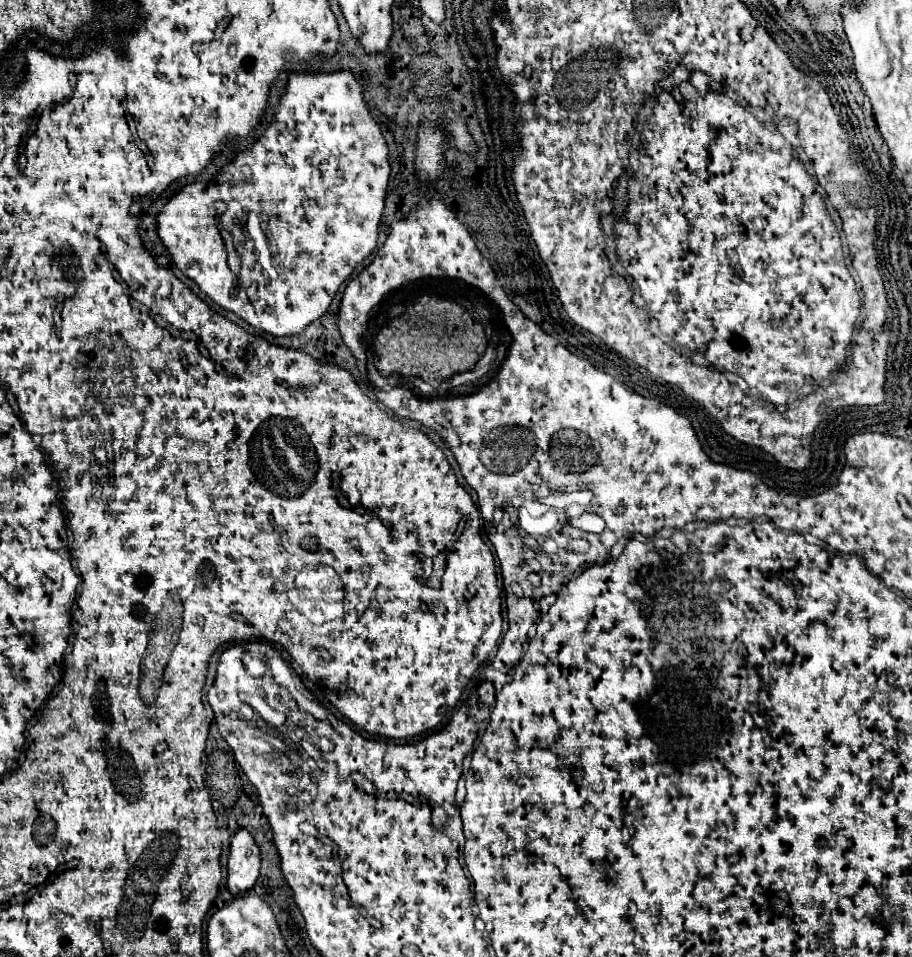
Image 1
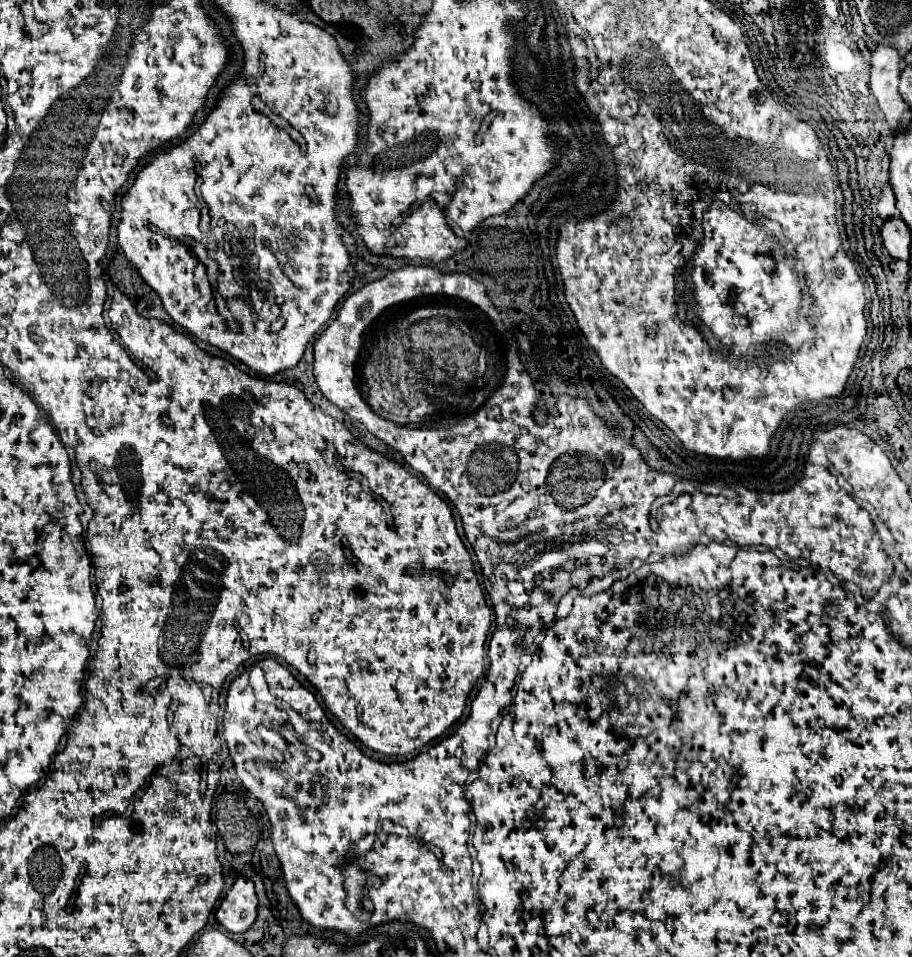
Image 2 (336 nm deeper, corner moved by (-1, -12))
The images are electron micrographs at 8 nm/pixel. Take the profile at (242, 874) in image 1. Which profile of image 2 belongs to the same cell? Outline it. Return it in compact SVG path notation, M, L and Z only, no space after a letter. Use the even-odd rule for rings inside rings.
M237 878L215 912L217 922L233 934L247 932L257 918L257 894L249 878Z

